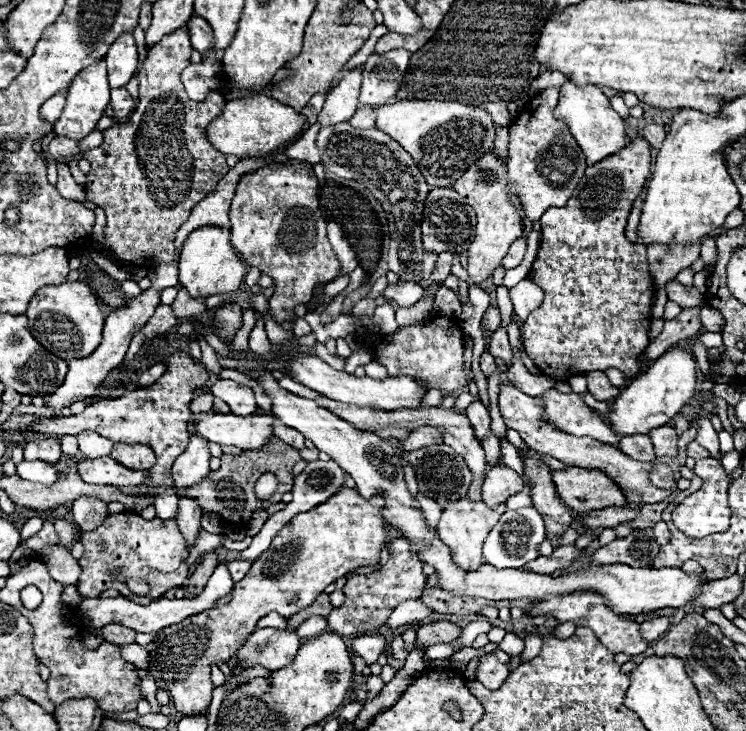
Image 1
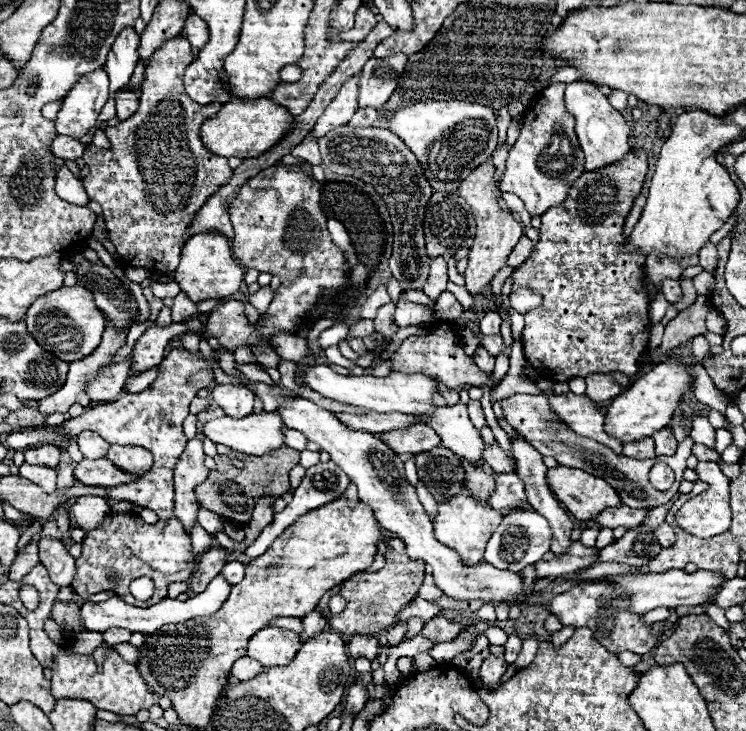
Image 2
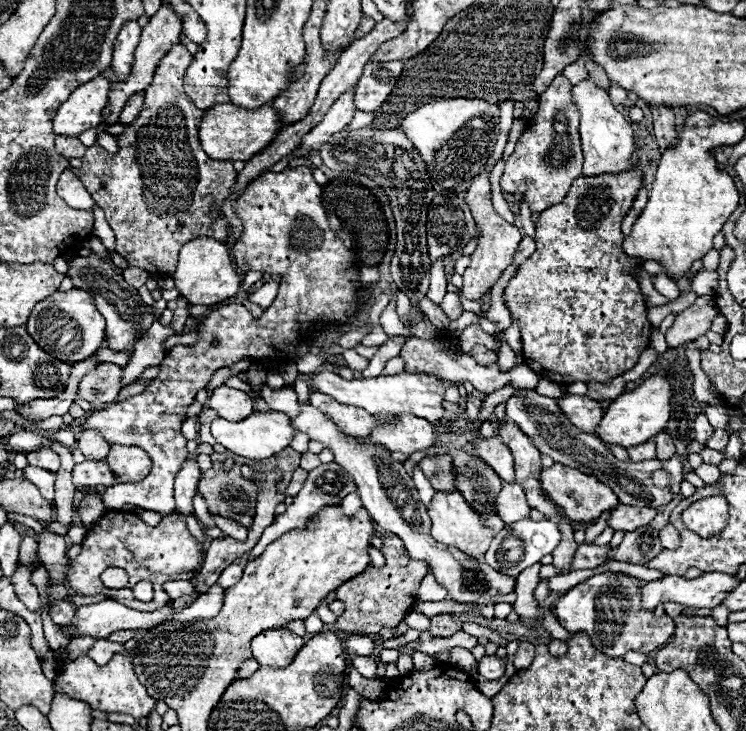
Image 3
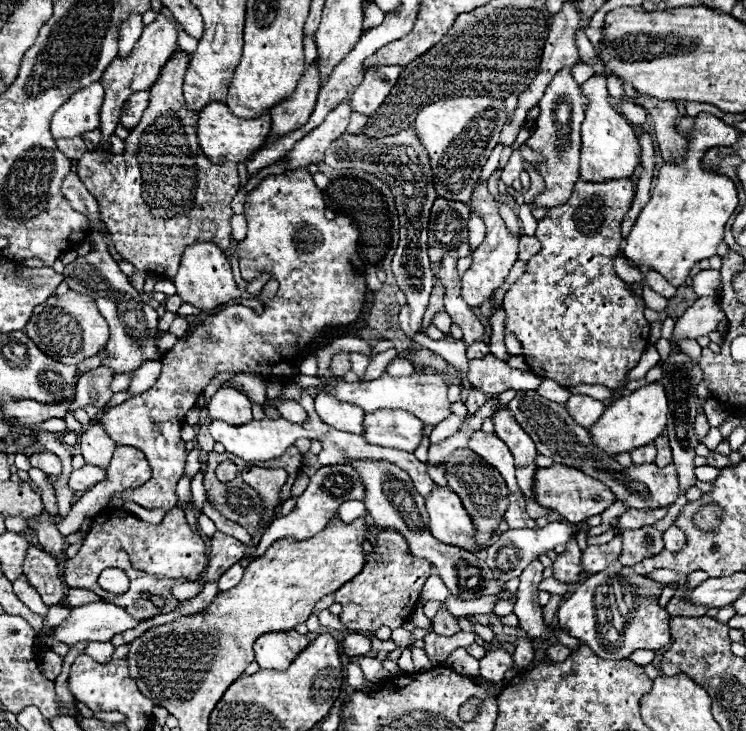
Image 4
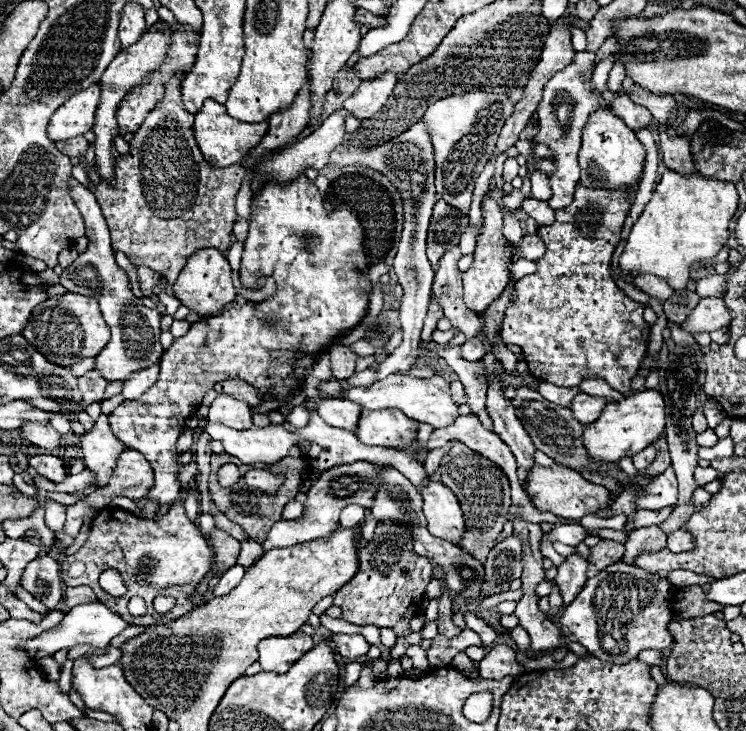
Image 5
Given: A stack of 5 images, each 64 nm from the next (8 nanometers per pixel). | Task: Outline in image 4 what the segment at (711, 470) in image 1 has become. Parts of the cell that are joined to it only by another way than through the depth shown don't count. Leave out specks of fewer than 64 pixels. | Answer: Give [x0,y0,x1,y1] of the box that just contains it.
[694,466,720,530]

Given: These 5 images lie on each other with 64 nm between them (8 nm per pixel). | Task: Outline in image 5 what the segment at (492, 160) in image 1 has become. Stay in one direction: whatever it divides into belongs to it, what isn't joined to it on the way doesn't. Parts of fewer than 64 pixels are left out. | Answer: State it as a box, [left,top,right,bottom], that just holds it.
[464,198,510,312]

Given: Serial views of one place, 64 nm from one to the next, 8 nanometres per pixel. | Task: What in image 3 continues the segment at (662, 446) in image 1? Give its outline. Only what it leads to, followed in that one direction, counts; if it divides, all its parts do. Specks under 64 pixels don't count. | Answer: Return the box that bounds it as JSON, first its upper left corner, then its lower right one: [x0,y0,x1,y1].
[654,432,674,462]

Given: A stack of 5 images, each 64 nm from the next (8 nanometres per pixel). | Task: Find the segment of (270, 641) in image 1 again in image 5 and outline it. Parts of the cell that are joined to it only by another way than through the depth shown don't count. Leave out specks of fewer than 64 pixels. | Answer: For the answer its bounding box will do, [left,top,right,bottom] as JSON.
[258,630,314,672]

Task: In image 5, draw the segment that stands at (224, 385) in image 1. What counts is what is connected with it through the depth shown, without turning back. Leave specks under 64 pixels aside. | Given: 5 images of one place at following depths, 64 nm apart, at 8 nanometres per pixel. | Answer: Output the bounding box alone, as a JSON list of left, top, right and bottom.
[208,394,252,430]

